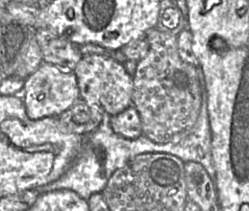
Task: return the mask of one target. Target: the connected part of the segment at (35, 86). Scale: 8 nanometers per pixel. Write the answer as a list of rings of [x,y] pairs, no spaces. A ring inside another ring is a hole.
[[[42,62],[24,81],[23,101],[30,119],[59,116],[79,97],[73,70]]]

